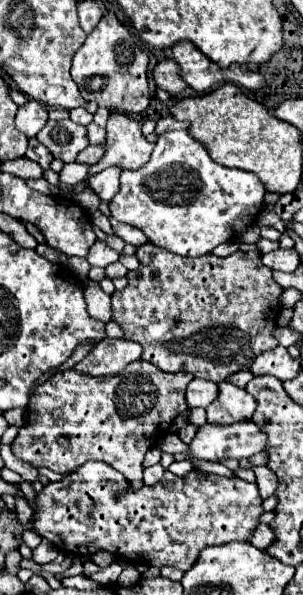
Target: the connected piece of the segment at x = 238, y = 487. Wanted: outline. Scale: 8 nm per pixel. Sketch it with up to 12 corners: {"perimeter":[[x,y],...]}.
{"perimeter":[[86,462],[36,496],[66,554],[184,572],[250,542],[258,486],[166,470],[132,490]]}

